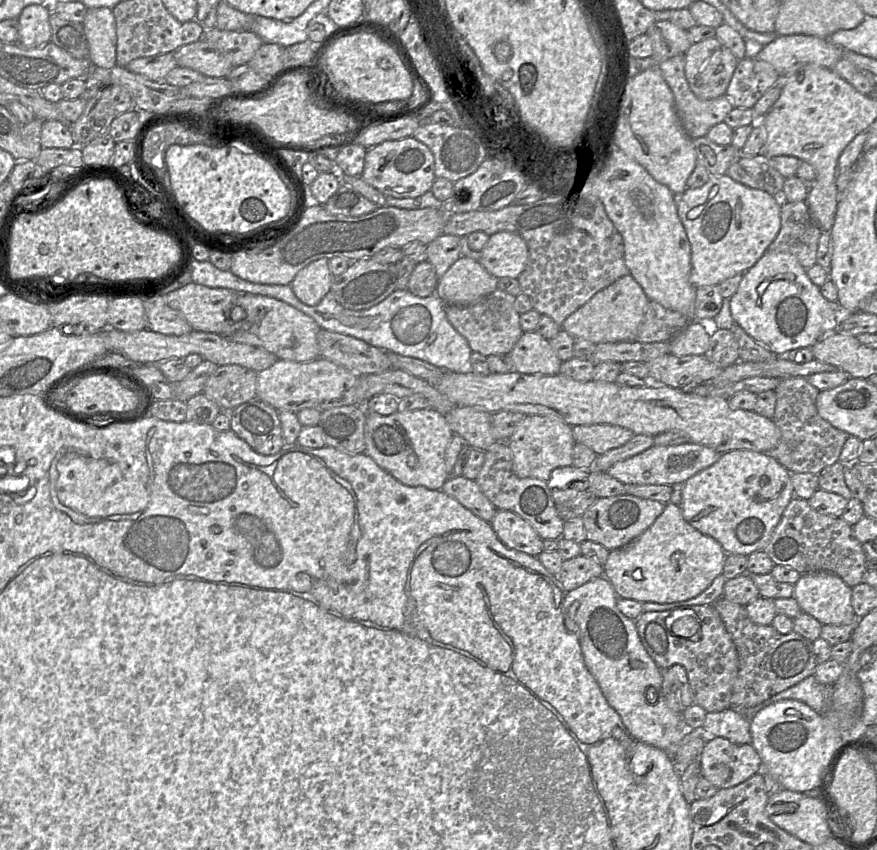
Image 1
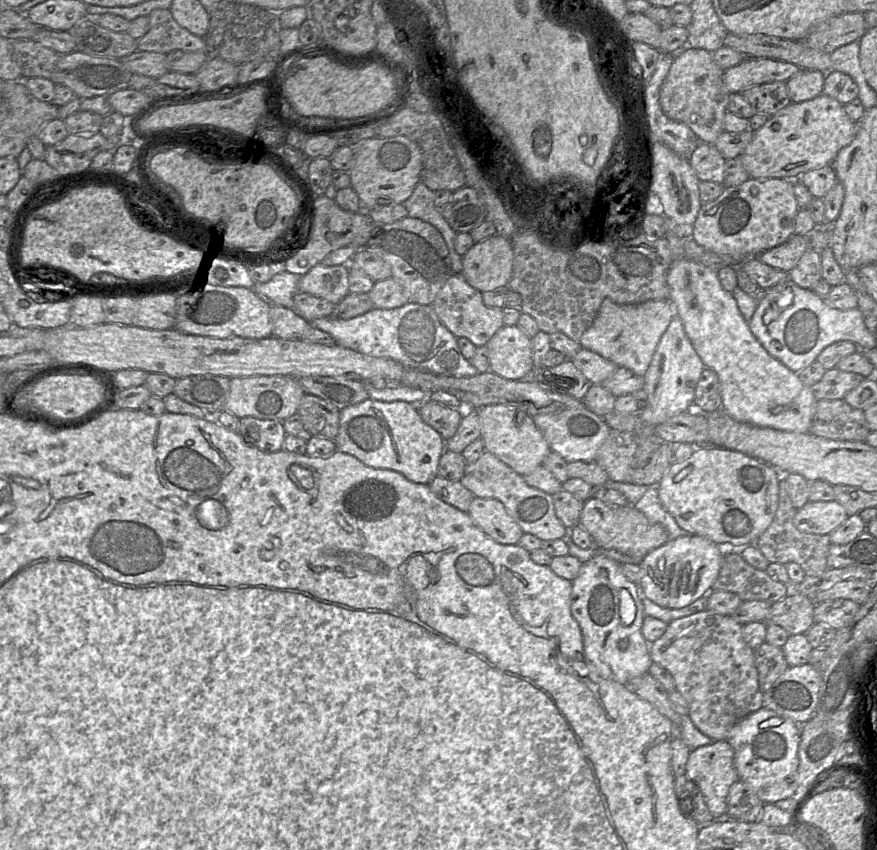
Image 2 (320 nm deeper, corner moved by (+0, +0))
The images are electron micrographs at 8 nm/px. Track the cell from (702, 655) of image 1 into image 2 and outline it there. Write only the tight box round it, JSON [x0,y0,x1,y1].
[649,610,763,741]

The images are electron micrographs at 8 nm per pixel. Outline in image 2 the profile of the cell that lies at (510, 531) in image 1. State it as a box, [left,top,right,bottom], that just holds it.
[467,497,523,544]

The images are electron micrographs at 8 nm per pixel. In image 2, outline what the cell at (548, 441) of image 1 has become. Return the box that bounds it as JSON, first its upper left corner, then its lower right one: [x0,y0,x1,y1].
[478,404,550,475]

